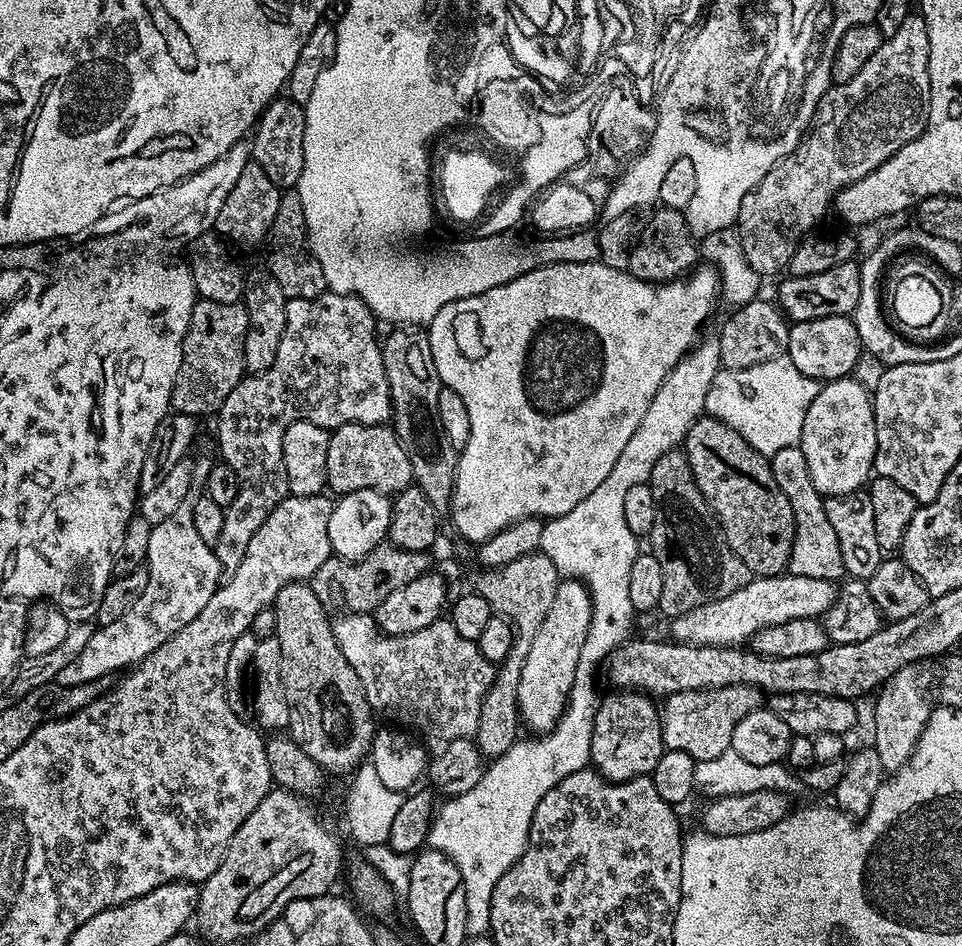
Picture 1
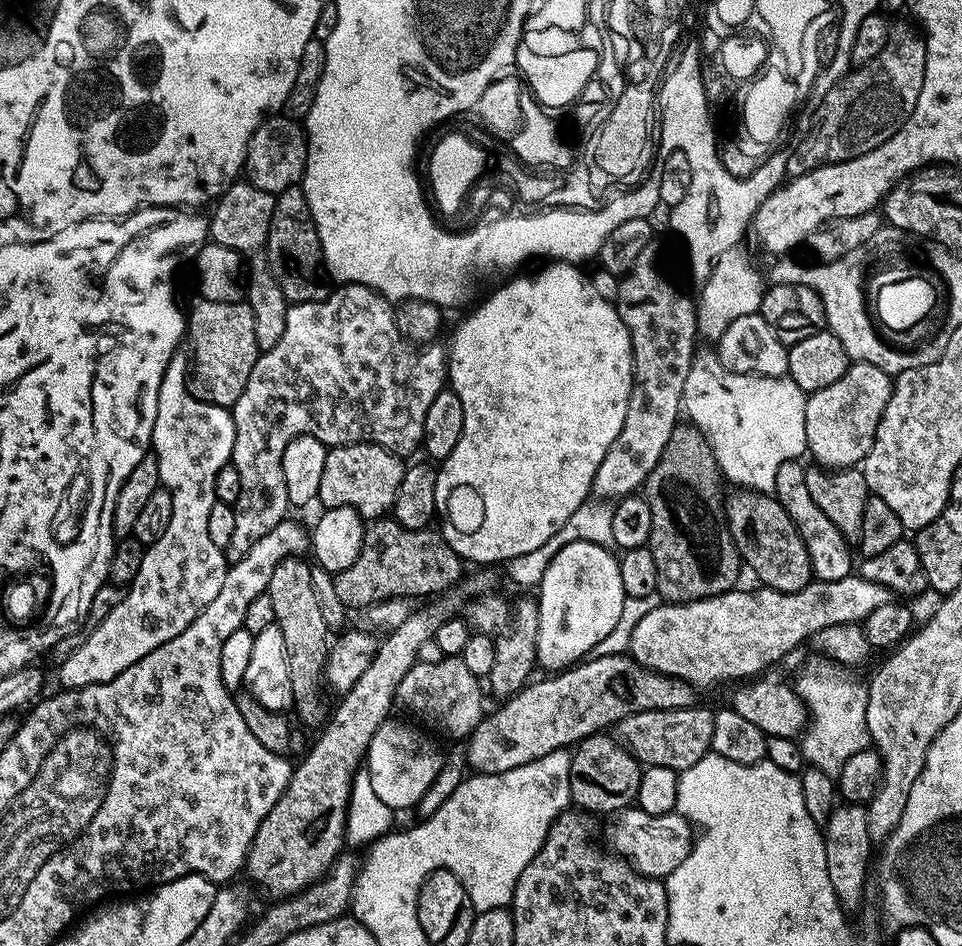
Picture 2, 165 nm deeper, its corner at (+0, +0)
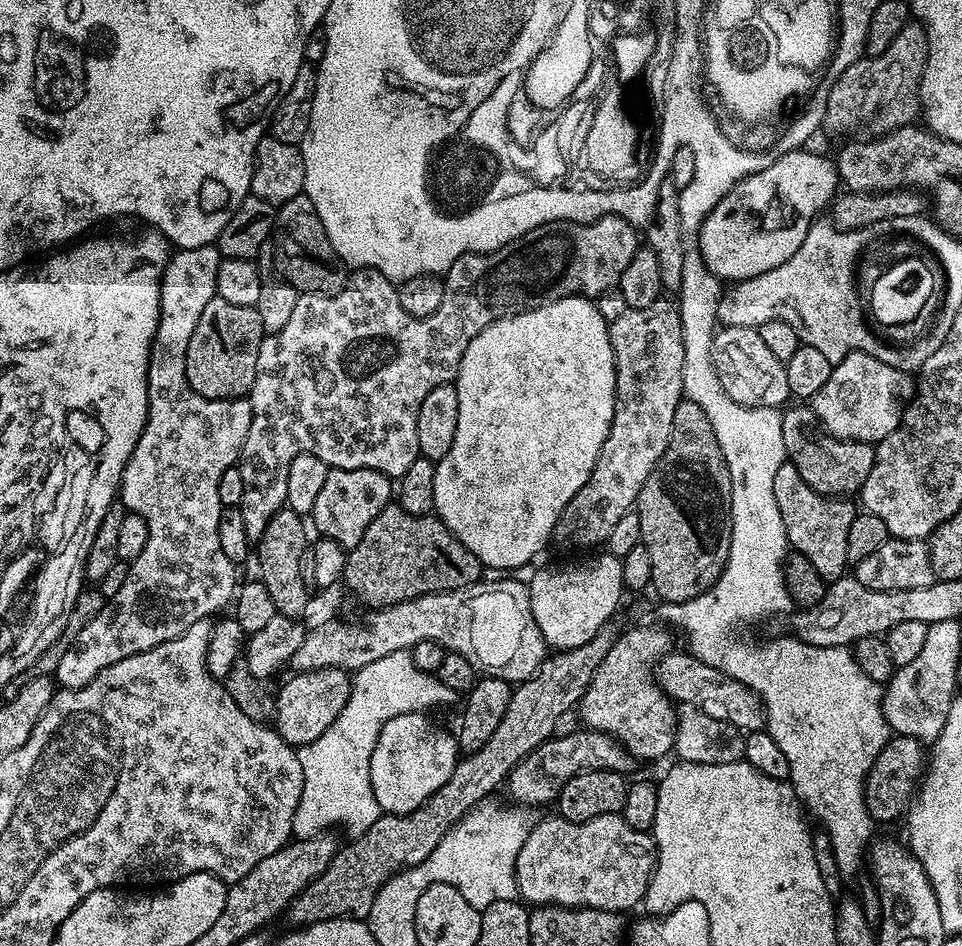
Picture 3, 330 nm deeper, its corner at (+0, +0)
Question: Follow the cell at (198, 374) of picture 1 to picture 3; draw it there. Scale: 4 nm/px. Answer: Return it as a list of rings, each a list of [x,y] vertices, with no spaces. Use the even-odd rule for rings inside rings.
[[[215,296],[206,302],[206,310],[202,310],[198,326],[194,326],[190,346],[186,346],[184,373],[188,384],[198,394],[211,400],[238,400],[247,397],[254,386],[258,350],[265,335],[262,318],[258,318],[255,307],[234,306],[234,302],[226,302],[226,298]]]

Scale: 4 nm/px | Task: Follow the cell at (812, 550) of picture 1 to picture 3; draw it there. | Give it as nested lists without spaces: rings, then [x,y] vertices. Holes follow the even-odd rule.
[[[787,462],[778,466],[778,474],[774,474],[774,499],[778,501],[778,514],[782,514],[782,526],[786,526],[786,538],[791,551],[804,556],[806,562],[810,562],[810,566],[818,570],[825,582],[841,579],[847,573],[844,571],[849,571],[850,568],[846,558],[846,538],[850,534],[850,522],[854,522],[858,514],[857,509],[852,509],[853,501],[848,498],[823,496],[810,490],[810,486],[802,482],[802,474],[798,474],[798,470],[794,470],[794,466]]]

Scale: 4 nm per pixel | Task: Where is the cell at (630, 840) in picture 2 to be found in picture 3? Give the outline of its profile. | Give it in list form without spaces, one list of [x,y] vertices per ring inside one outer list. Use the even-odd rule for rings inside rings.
[[[623,815],[599,816],[593,820],[588,820],[585,824],[575,824],[563,818],[556,820],[541,819],[534,827],[532,832],[526,838],[522,850],[518,854],[516,863],[516,890],[519,899],[528,906],[559,906],[562,908],[597,908],[603,912],[627,913],[627,908],[632,908],[641,903],[648,889],[648,883],[652,877],[652,870],[656,866],[656,841],[652,839],[648,832],[639,832],[628,825]]]

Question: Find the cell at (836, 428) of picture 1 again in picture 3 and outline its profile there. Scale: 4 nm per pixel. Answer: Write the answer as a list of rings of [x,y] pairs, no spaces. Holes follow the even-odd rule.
[[[852,352],[833,367],[830,378],[826,378],[826,386],[812,397],[810,407],[831,436],[875,446],[900,425],[913,395],[914,380],[909,373],[886,366],[886,362],[878,362],[878,358],[865,352]]]

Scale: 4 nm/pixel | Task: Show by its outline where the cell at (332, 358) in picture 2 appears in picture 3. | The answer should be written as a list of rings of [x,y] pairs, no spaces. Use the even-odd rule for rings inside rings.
[[[619,215],[603,216],[597,220],[592,220],[589,224],[555,220],[530,230],[526,235],[519,236],[517,240],[512,240],[506,246],[495,248],[493,252],[467,252],[465,256],[459,256],[448,267],[447,273],[443,277],[442,306],[438,306],[438,310],[425,320],[408,316],[406,310],[402,310],[402,302],[398,302],[397,285],[393,281],[387,280],[382,273],[375,272],[373,268],[361,268],[353,271],[343,290],[332,296],[297,295],[294,314],[290,318],[290,322],[286,322],[286,326],[282,326],[282,330],[265,335],[262,346],[258,350],[258,370],[250,393],[252,421],[238,461],[238,467],[242,474],[242,502],[238,507],[246,525],[246,538],[250,538],[253,542],[259,542],[270,518],[274,518],[274,514],[278,514],[278,510],[287,505],[286,474],[290,474],[290,462],[294,462],[294,458],[298,458],[298,454],[314,452],[328,463],[329,468],[341,468],[342,470],[369,468],[370,470],[378,470],[390,478],[398,478],[402,474],[406,474],[406,470],[410,470],[410,462],[421,459],[418,450],[418,406],[422,406],[422,398],[426,398],[426,394],[430,394],[430,390],[434,390],[434,386],[451,384],[455,381],[456,371],[460,369],[462,362],[462,354],[472,339],[478,334],[482,334],[482,330],[486,330],[486,326],[490,326],[490,322],[501,320],[503,316],[512,316],[516,312],[529,312],[531,308],[537,308],[567,296],[597,298],[604,291],[617,287],[622,278],[622,270],[626,270],[626,266],[630,266],[630,258],[634,258],[638,247],[636,232],[632,228],[635,228],[633,221],[624,220]]]

